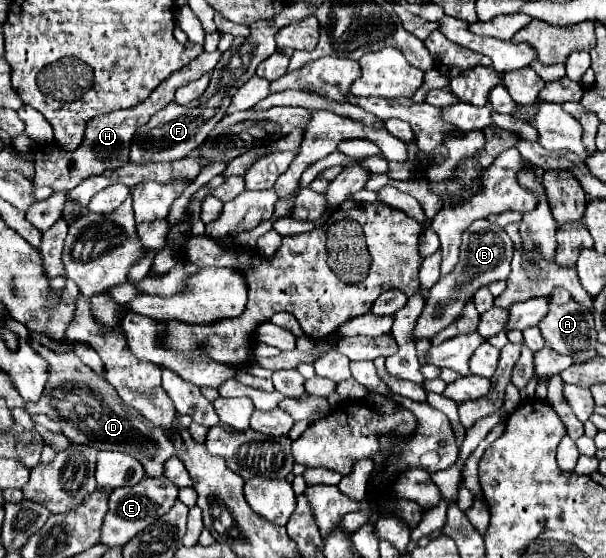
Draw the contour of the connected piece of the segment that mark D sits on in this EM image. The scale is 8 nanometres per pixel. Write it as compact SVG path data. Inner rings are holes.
M28 336L28 344L48 362L50 374L40 402L34 408L26 408L30 414L46 414L56 420L62 432L72 438L74 444L94 446L98 450L126 452L140 460L146 476L164 476L164 464L174 456L174 446L160 428L150 424L132 408L124 406L122 400L118 400L114 388L110 388L110 384L106 384L106 380L88 368L74 352L56 354L54 350L34 342L32 336Z

